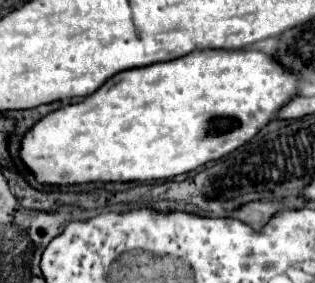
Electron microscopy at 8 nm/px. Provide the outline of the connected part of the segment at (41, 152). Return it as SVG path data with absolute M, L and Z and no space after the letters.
M199 50L171 62L125 70L77 104L57 108L35 122L21 140L19 160L43 186L91 182L151 182L187 174L243 146L295 96L299 78L257 50Z

